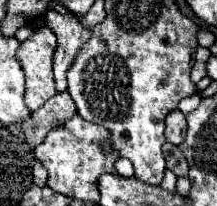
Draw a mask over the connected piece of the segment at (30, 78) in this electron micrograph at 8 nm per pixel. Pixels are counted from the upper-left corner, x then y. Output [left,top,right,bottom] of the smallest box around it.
[17,26,55,112]

